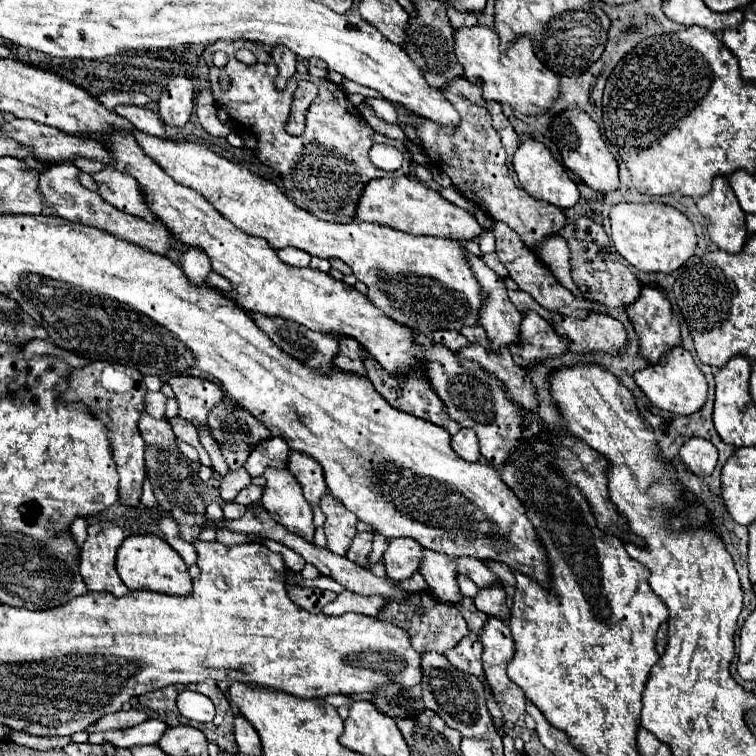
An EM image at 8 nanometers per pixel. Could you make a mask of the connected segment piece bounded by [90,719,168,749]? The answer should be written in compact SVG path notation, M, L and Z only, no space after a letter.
M146 719L134 727L112 731L112 733L92 733L90 743L112 743L116 747L134 747L134 745L154 745L160 741L168 725L160 719Z

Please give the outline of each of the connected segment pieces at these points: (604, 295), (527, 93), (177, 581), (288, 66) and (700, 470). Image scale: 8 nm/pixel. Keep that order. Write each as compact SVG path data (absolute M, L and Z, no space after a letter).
M580 217L580 219L564 225L560 235L564 235L564 239L568 241L568 247L570 247L572 281L578 285L578 289L582 291L582 295L586 299L598 301L608 307L626 307L638 297L638 293L640 293L638 279L630 273L624 259L616 253L616 249L612 247L612 243L600 223L594 223L588 217Z
M482 25L454 29L454 55L464 67L464 79L482 89L484 99L510 105L524 115L540 115L552 107L558 97L558 77L532 51L528 37L518 37L508 49L500 49L498 35Z
M130 535L122 541L116 555L116 569L128 589L146 589L168 595L188 595L192 591L192 577L182 557L158 535Z
M272 49L272 59L274 59L274 63L278 65L278 71L280 71L274 85L282 91L282 89L286 89L286 83L296 73L298 57L294 53L288 53L288 49Z
M692 437L680 447L680 459L682 463L696 473L698 477L706 477L714 471L716 461L718 461L718 451L708 439L702 437Z

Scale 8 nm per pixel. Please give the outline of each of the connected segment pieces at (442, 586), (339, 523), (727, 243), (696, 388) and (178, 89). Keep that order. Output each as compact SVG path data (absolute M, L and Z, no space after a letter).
M422 549L424 557L420 563L420 573L430 585L430 591L440 601L456 603L462 599L462 593L456 583L456 563L452 557L446 557L444 553L436 553L432 549Z
M324 495L320 501L320 509L326 515L324 533L326 533L326 547L338 555L346 555L352 537L356 535L358 519L340 505L332 495Z
M716 177L712 191L696 201L702 217L706 219L708 235L712 243L728 253L740 253L748 233L746 233L746 213L740 209L734 191L726 177Z
M680 345L672 347L668 353L664 353L658 363L648 365L642 371L636 371L634 381L658 409L668 409L668 411L680 413L680 415L696 413L704 405L706 393L708 393L708 385L706 385L704 375L696 367L692 355Z
M188 75L172 79L160 97L160 117L168 127L182 127L194 107L194 81Z

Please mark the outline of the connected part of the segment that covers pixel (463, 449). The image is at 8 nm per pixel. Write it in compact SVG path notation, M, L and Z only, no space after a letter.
M462 427L456 435L452 435L452 449L464 461L478 461L480 449L478 449L476 433L472 433L472 429Z

